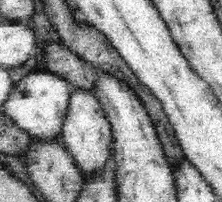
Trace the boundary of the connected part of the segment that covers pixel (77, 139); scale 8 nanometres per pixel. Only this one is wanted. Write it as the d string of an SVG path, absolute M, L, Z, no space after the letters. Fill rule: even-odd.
M75 88L69 94L69 106L67 106L63 126L61 126L60 137L67 152L71 154L84 176L89 176L91 172L99 170L103 164L111 159L113 155L112 126L107 121L107 114L93 93L93 89Z

